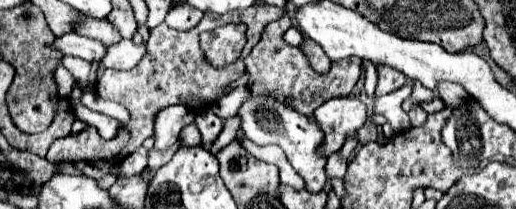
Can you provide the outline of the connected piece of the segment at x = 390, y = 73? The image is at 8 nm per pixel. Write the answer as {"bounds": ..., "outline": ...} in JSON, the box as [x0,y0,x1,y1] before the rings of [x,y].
{"bounds":[375,65,407,97],"outline":[[[377,65],[377,75],[379,75],[377,91],[375,91],[377,97],[387,95],[387,93],[403,87],[403,83],[407,83],[407,77],[403,73],[399,73],[397,69],[387,67],[387,65]]]}

